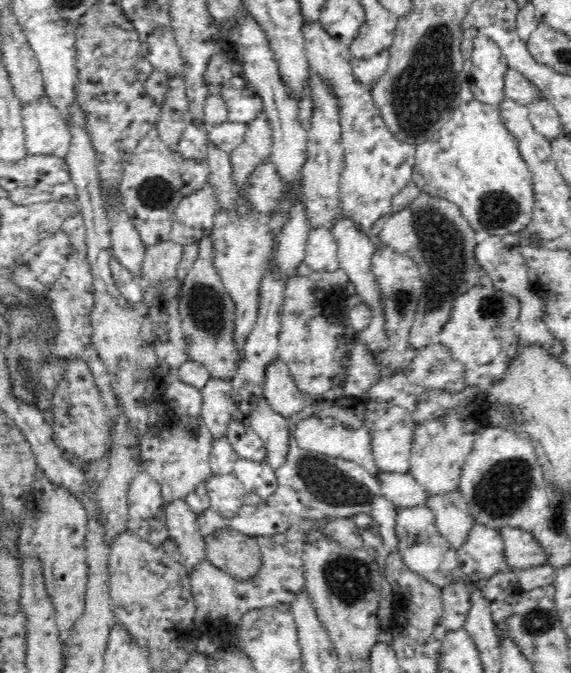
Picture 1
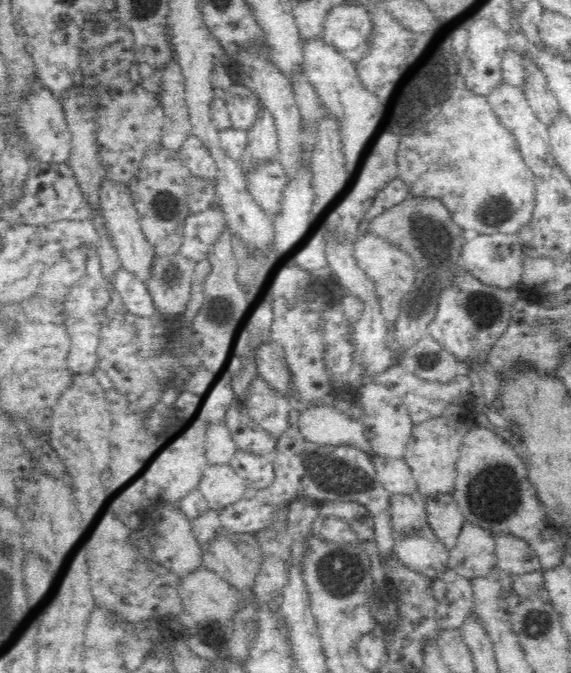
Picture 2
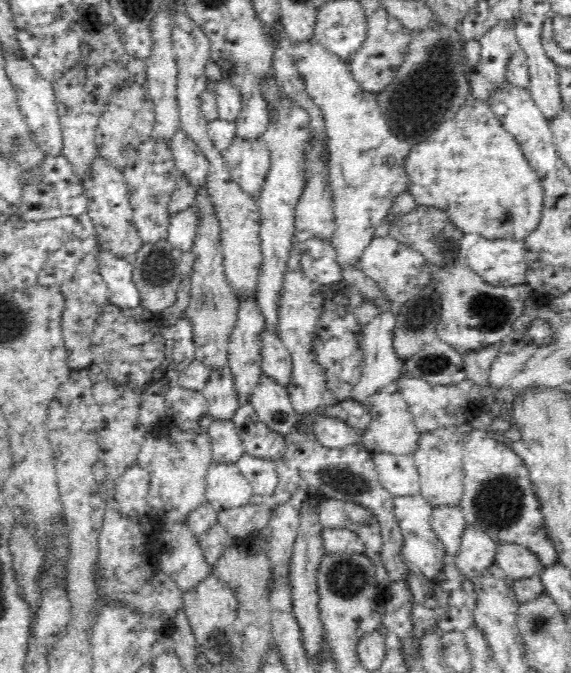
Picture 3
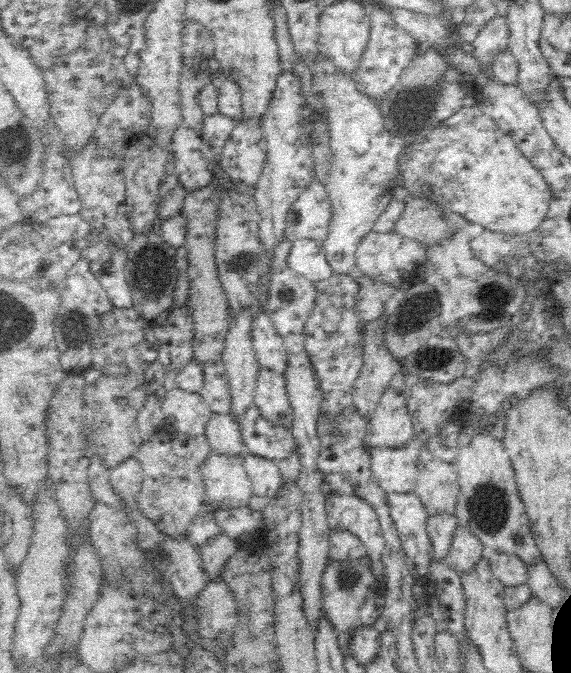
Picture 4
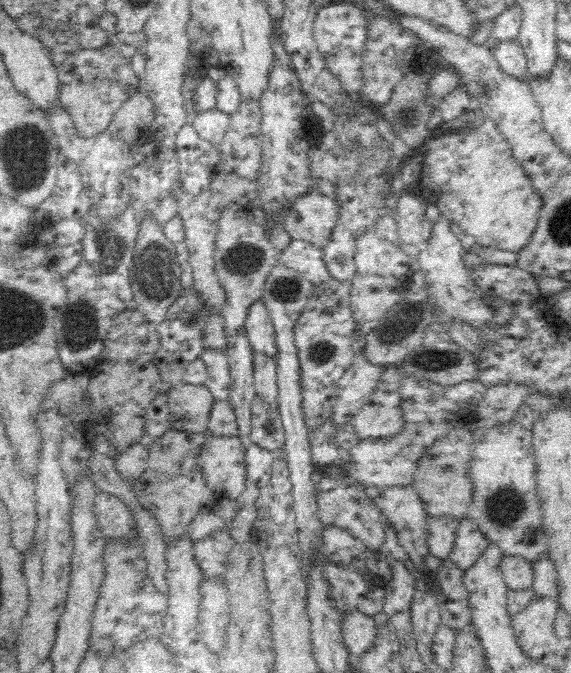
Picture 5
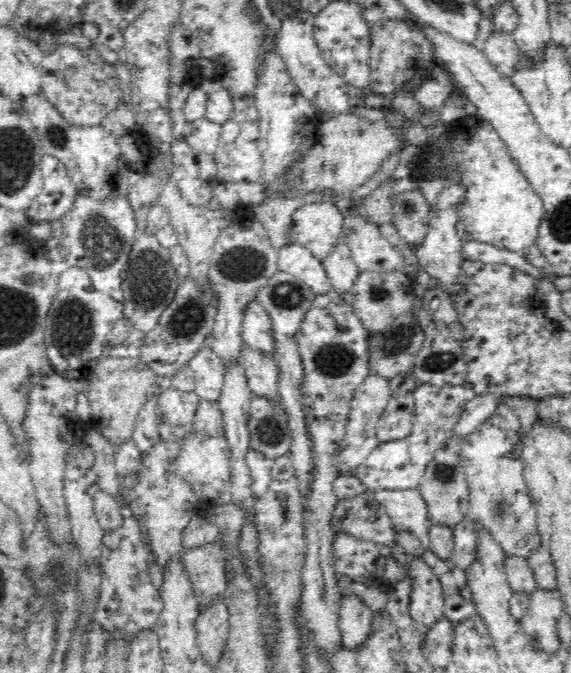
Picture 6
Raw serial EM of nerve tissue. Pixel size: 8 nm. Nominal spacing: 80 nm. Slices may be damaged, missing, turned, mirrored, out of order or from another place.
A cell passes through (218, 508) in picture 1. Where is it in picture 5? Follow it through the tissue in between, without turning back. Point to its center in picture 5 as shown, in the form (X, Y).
(224, 462)

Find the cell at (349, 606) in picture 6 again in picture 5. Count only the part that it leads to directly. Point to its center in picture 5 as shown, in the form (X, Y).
(359, 629)

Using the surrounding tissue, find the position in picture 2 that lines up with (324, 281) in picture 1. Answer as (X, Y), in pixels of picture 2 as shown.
(314, 273)

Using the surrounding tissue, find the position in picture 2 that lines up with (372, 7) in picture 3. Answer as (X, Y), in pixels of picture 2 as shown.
(385, 17)

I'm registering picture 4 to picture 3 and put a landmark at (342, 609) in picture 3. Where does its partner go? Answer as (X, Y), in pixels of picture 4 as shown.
(344, 608)

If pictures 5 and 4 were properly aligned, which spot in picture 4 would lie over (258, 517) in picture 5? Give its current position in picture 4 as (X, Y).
(261, 527)

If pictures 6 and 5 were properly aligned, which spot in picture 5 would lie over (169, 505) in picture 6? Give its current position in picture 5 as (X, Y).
(177, 499)

